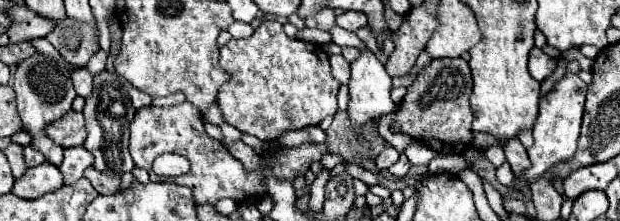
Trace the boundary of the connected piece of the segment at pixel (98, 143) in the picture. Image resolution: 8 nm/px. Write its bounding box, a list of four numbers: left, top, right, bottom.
[83,71,135,175]

